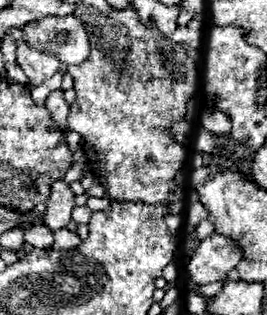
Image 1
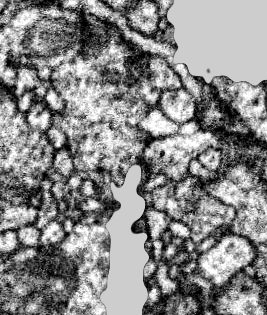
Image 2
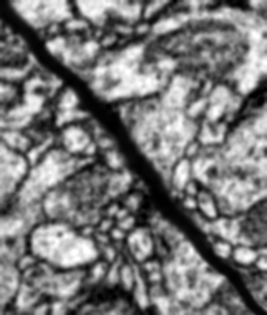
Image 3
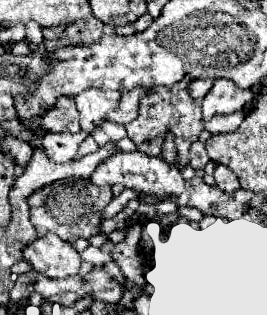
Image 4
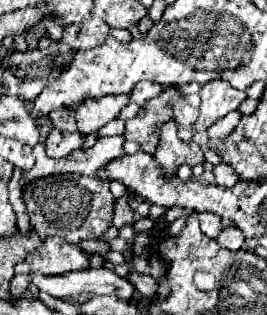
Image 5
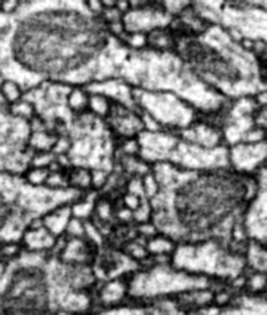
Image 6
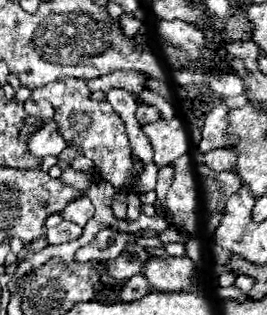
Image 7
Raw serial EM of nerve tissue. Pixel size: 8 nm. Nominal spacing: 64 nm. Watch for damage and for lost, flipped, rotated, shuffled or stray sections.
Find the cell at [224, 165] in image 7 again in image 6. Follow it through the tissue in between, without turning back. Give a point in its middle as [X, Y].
[245, 158]

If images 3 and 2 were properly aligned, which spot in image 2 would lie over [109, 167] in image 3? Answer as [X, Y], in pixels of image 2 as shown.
[176, 184]

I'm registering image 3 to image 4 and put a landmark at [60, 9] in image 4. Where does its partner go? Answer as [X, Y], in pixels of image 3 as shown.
[45, 22]

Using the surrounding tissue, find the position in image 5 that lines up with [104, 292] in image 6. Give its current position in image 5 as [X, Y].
[162, 292]

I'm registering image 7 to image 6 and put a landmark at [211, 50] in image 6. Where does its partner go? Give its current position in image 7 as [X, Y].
[190, 55]

